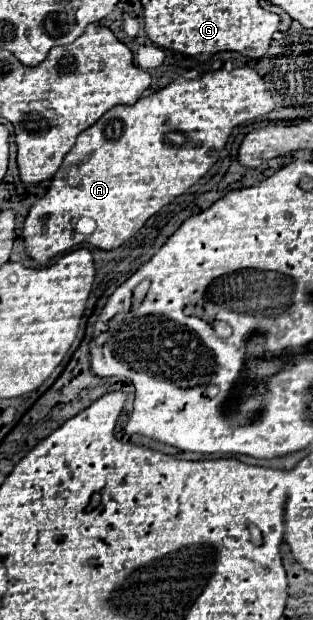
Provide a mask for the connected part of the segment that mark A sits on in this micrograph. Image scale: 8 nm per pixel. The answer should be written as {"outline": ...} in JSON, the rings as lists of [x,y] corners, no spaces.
{"outline":[[[248,66],[232,72],[206,72],[194,80],[176,78],[166,88],[140,98],[132,106],[116,106],[108,110],[96,124],[78,136],[74,148],[66,154],[60,170],[54,174],[48,192],[30,208],[22,228],[26,254],[38,264],[46,264],[50,258],[68,252],[82,242],[100,250],[114,250],[122,246],[144,226],[148,218],[184,194],[212,168],[220,150],[226,146],[228,136],[238,124],[266,116],[272,110],[274,100],[266,90],[264,80]]]}

